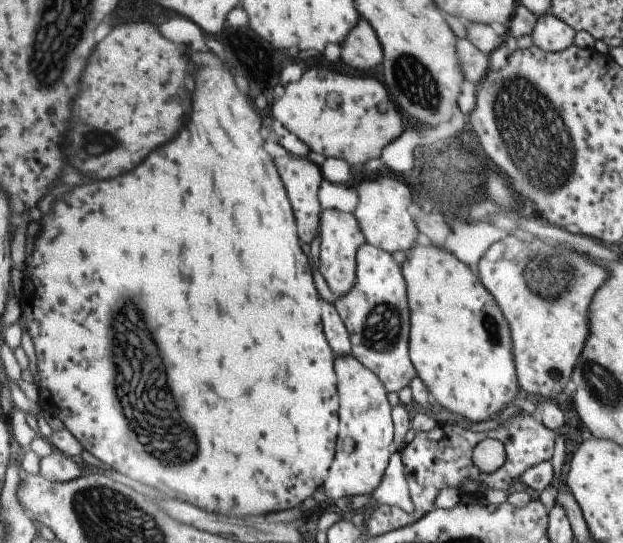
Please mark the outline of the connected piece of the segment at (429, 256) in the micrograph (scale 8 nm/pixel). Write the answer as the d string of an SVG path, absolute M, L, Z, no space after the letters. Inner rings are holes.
M426 241L409 250L401 266L409 288L410 356L418 376L431 391L437 406L471 422L484 423L503 410L515 396L525 396L518 380L509 321L492 293L479 280L476 270L469 268L447 248Z

